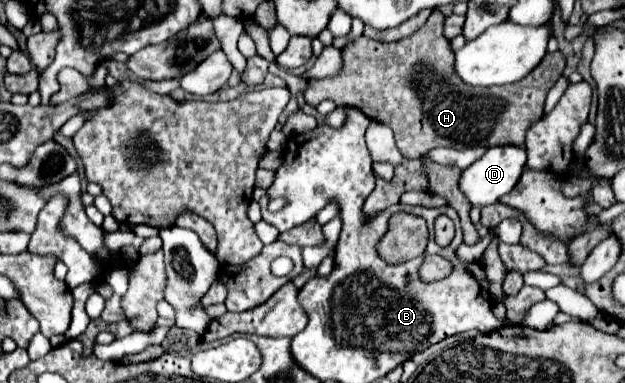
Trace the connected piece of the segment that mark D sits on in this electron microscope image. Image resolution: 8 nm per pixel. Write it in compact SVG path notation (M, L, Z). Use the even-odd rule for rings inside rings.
M495 146L489 148L477 162L473 162L469 168L463 170L461 180L459 180L459 188L465 194L465 198L471 202L471 206L491 206L495 202L499 202L501 196L505 196L507 192L513 190L513 186L517 184L523 166L527 160L527 152L525 148L519 146Z

